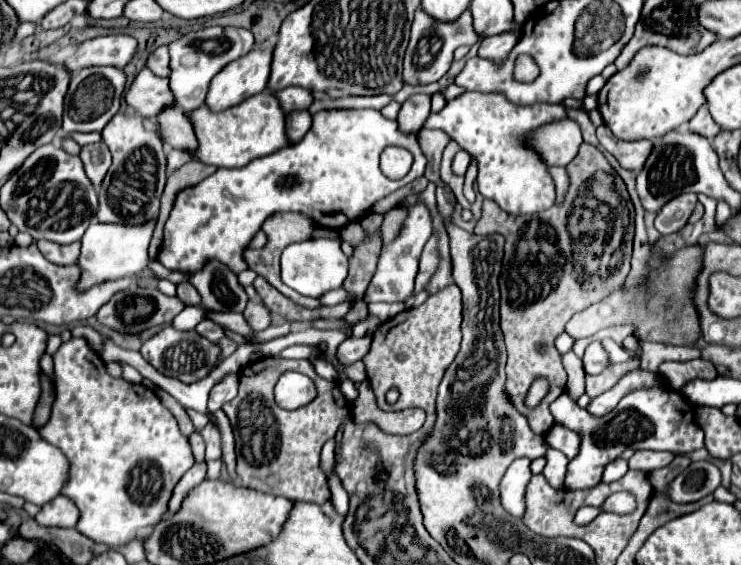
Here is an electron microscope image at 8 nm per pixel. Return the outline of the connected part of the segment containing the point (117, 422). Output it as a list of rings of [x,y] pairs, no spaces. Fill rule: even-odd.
[[[72,337],[60,345],[54,353],[54,379],[56,399],[52,403],[52,413],[38,433],[68,455],[70,473],[62,495],[72,499],[80,509],[76,529],[108,547],[126,545],[136,537],[136,529],[152,527],[162,519],[174,485],[194,465],[188,439],[178,431],[174,415],[160,403],[152,389],[110,377],[102,357],[90,349],[86,339]]]

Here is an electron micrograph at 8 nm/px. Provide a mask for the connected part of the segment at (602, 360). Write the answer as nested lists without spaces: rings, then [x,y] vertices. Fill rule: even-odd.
[[[594,341],[594,343],[590,343],[586,347],[586,353],[582,357],[582,363],[584,363],[584,371],[586,374],[599,374],[604,371],[604,365],[608,365],[608,355],[602,349],[602,345],[598,341]]]

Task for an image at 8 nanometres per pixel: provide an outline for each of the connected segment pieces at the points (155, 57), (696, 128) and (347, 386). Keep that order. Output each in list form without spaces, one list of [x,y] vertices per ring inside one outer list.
[[[158,47],[158,49],[154,49],[150,55],[148,55],[148,59],[146,59],[146,67],[154,73],[154,75],[158,75],[158,77],[168,77],[168,73],[170,73],[170,57],[168,57],[168,47]]]
[[[702,105],[702,107],[696,111],[696,115],[688,121],[688,129],[694,131],[694,133],[698,133],[698,135],[702,135],[702,137],[706,137],[706,139],[710,139],[710,141],[712,141],[712,139],[716,137],[716,133],[720,131],[720,127],[712,121],[706,105]]]
[[[342,378],[339,381],[339,388],[346,397],[346,399],[350,402],[353,402],[354,399],[358,396],[358,390],[354,386],[354,382],[350,381],[348,378]]]

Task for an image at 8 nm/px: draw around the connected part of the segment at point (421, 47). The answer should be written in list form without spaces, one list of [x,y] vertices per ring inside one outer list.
[[[416,9],[410,45],[408,45],[406,55],[404,55],[404,83],[428,85],[428,83],[438,81],[450,69],[452,59],[454,59],[452,55],[454,55],[456,47],[474,45],[476,41],[482,41],[482,39],[484,37],[480,37],[472,27],[472,15],[468,9],[452,23],[436,21],[434,17],[428,17],[428,13],[424,13],[424,9]]]

